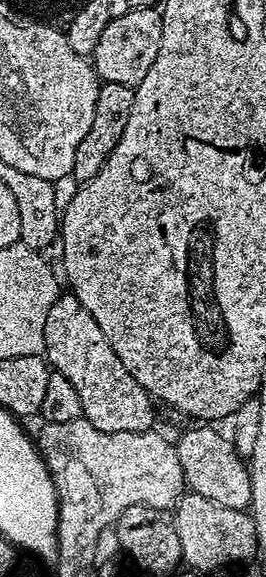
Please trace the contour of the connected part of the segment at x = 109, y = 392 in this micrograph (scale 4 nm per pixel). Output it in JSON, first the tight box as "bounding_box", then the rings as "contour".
{"bounding_box":[43,291,154,433],"contour":[[[65,291],[58,296],[57,301],[47,311],[47,323],[43,327],[43,339],[45,340],[44,358],[51,366],[52,372],[63,375],[71,387],[75,387],[75,395],[79,395],[81,404],[81,416],[95,426],[99,431],[118,433],[119,431],[131,431],[132,433],[148,433],[154,428],[153,409],[151,398],[145,392],[144,387],[131,375],[127,367],[115,355],[111,343],[107,343],[107,335],[99,328],[99,323],[91,319],[91,311],[79,303],[72,292]]]}

